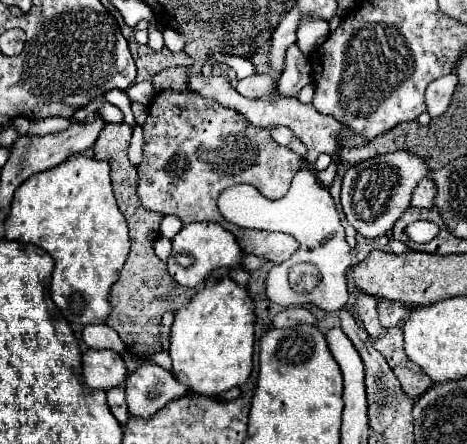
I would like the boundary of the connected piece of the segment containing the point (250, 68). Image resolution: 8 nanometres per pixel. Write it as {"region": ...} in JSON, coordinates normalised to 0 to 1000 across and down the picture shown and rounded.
{"region":[[[456,113],[448,117],[448,126],[456,126],[465,140],[478,140],[486,144],[490,153],[499,153],[507,162],[507,176],[529,176],[529,171],[542,171],[550,162],[550,153],[529,135],[529,131],[516,131],[516,126],[486,126],[469,113]]]}

